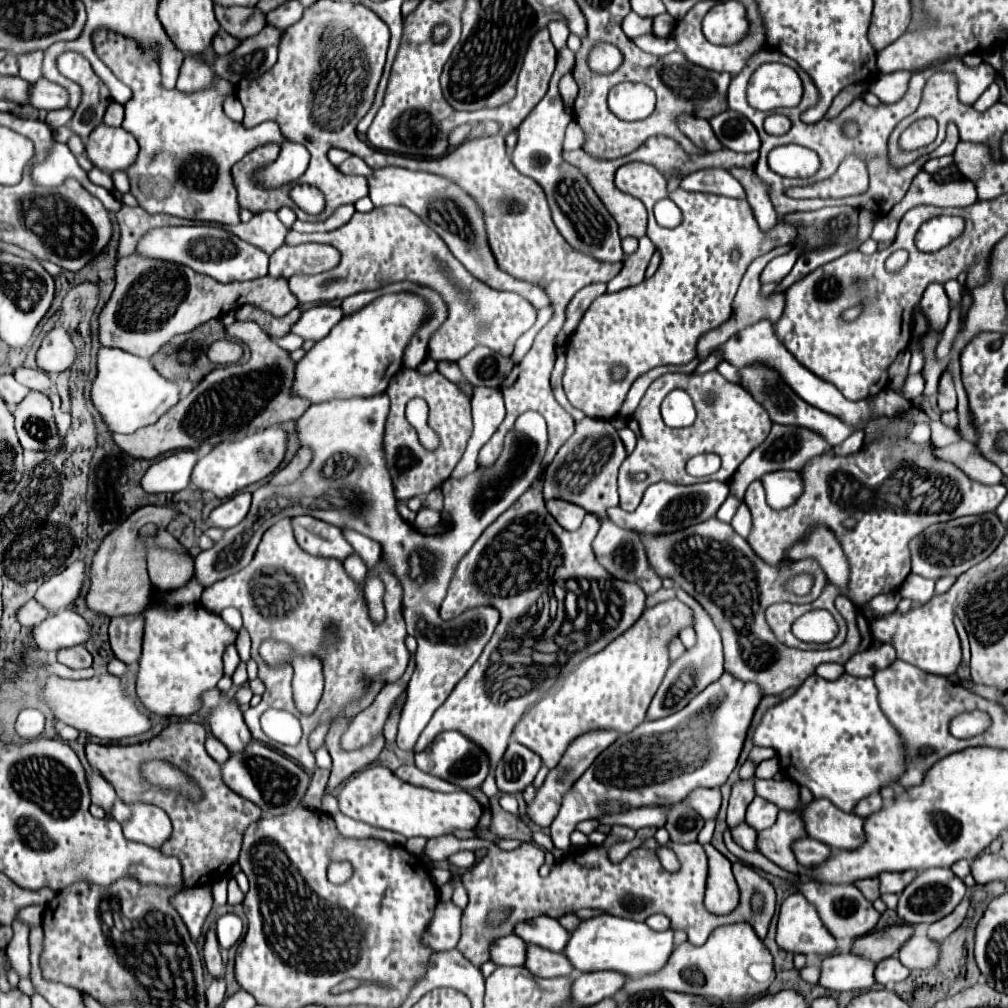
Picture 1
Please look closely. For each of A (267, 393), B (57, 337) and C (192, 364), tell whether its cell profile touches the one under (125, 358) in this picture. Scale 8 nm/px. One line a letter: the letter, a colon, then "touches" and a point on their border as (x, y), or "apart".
A: touches (148, 424)
B: apart
C: touches (162, 374)

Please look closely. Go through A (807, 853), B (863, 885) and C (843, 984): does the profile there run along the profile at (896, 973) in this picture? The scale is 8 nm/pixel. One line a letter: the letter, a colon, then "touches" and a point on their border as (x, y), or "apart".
A: apart
B: apart
C: touches (874, 975)

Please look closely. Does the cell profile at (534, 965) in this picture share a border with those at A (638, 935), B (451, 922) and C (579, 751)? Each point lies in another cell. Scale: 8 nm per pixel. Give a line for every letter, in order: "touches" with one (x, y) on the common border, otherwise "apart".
A: touches (570, 962)
B: apart
C: apart

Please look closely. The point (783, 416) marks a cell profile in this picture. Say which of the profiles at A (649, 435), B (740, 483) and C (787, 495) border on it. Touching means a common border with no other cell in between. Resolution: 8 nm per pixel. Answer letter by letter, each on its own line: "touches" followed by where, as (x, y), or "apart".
A: touches (757, 402)
B: touches (817, 433)
C: apart

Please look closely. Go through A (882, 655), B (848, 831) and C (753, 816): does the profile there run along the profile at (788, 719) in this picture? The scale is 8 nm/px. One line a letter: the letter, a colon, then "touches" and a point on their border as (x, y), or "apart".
A: touches (857, 676)
B: touches (833, 804)
C: apart

